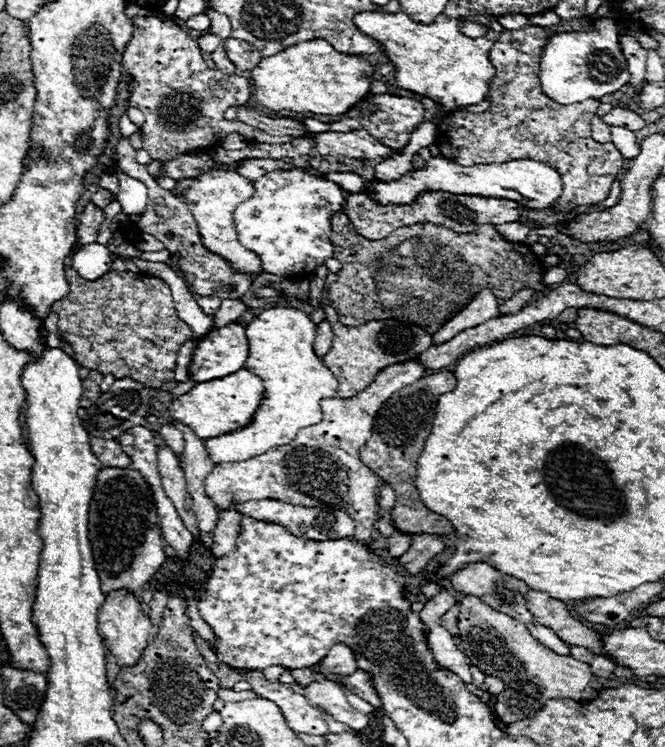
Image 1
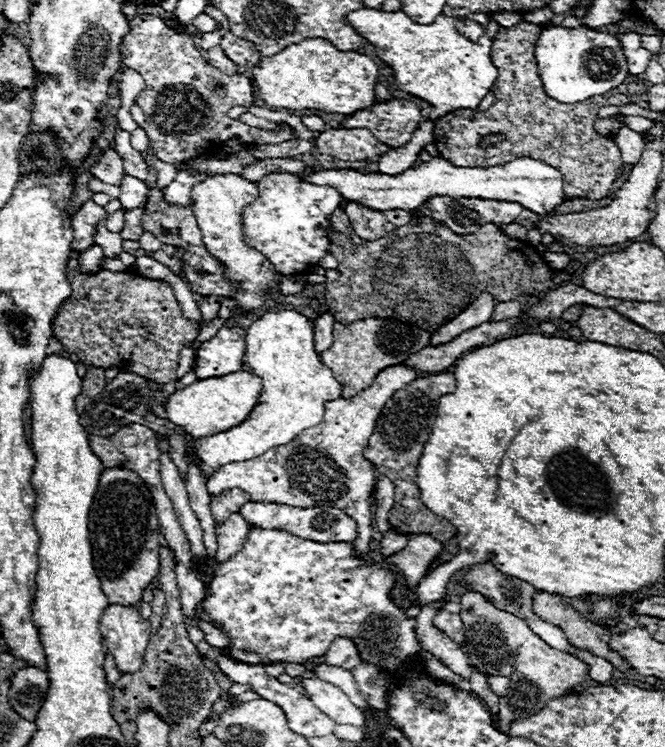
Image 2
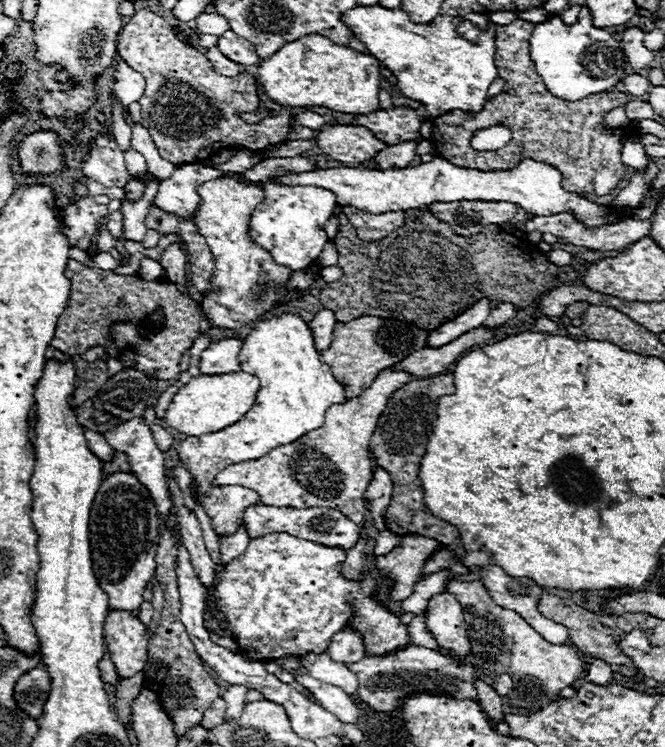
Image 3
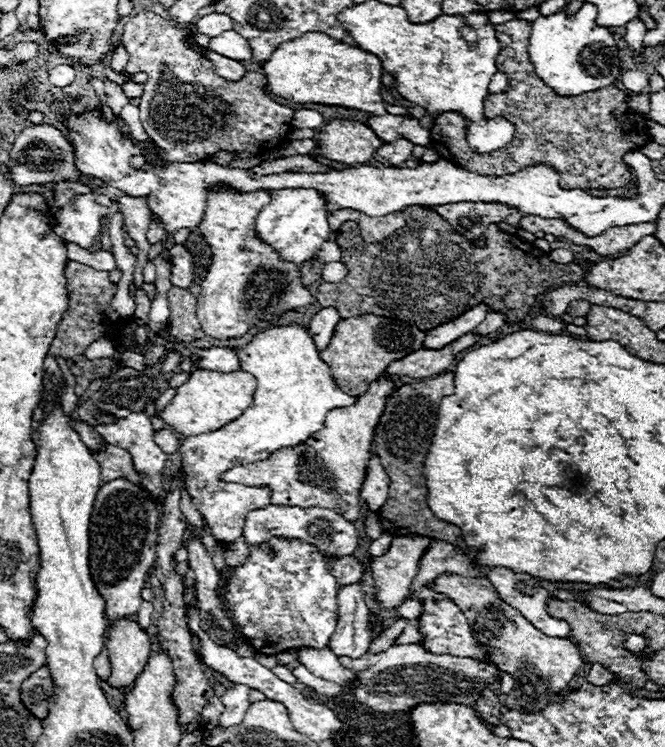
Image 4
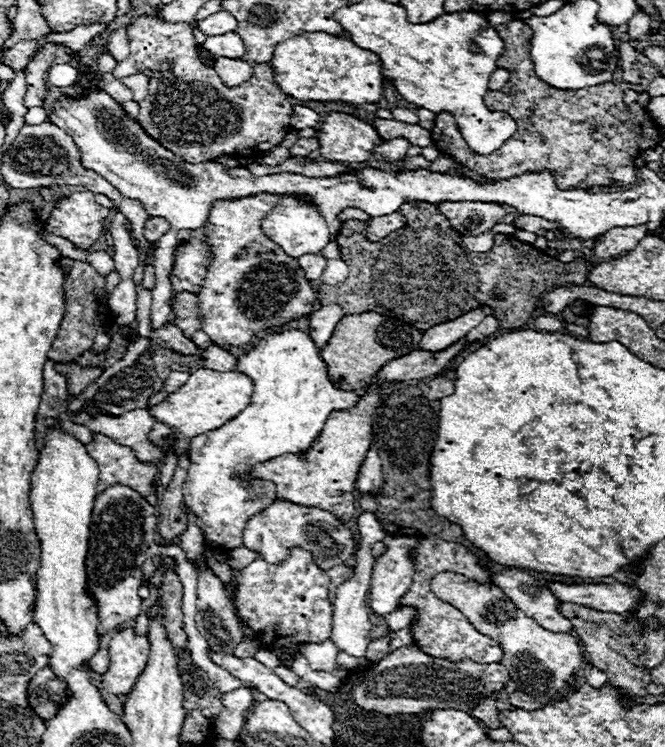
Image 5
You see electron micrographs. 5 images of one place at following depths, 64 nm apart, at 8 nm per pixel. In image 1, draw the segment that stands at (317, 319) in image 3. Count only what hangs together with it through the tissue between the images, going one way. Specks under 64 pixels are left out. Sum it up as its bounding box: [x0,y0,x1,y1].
[314,322,332,356]

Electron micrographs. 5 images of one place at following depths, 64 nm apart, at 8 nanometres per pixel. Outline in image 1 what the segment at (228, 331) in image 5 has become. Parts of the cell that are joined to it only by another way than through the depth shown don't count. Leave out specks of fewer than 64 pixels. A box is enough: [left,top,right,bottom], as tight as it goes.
[184,166,262,278]

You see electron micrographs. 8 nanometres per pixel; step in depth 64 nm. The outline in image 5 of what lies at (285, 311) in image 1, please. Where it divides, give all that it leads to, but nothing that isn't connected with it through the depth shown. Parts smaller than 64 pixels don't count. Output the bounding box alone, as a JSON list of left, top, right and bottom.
[184,330,360,550]

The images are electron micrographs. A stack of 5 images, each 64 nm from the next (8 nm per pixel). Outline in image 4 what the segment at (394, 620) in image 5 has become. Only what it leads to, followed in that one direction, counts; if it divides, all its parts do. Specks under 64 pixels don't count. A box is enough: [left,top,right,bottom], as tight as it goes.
[398,600,424,620]

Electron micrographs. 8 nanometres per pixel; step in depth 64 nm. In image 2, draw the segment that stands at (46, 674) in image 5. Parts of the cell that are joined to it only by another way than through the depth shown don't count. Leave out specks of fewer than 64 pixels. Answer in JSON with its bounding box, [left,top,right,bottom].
[8,668,48,722]

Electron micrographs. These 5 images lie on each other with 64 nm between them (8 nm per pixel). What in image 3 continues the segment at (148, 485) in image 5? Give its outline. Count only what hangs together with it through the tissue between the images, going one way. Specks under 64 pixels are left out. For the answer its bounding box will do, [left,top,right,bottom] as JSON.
[104,452,130,476]

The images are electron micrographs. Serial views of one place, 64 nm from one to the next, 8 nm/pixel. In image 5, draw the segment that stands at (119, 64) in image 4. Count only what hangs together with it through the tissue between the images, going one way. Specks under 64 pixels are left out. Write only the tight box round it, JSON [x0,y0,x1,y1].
[108,28,128,64]

